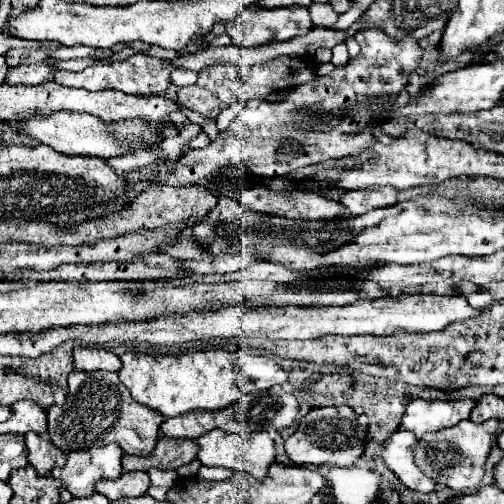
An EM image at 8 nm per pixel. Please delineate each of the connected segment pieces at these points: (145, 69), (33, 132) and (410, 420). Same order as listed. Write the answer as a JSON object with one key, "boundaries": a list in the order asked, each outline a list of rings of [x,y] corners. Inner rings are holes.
{"boundaries":[[[[132,53],[128,59],[124,61],[96,61],[92,67],[80,71],[80,73],[72,73],[72,71],[54,71],[54,83],[66,85],[66,87],[82,87],[88,91],[100,91],[100,89],[118,89],[124,93],[132,93],[132,95],[164,95],[166,89],[170,87],[170,73],[176,67],[172,65],[172,61],[168,59],[158,59],[152,57],[148,53]]],[[[56,111],[52,115],[32,115],[28,119],[10,119],[10,123],[22,125],[22,129],[18,129],[14,133],[36,139],[38,143],[54,147],[60,153],[90,155],[90,157],[102,157],[102,159],[124,155],[124,151],[118,151],[118,147],[114,147],[114,139],[110,139],[110,135],[106,135],[106,131],[102,131],[102,121],[88,113]]],[[[414,399],[406,405],[400,427],[412,431],[418,439],[426,431],[440,431],[442,427],[454,427],[456,423],[468,419],[476,403],[470,399],[460,401],[424,401]]]]}

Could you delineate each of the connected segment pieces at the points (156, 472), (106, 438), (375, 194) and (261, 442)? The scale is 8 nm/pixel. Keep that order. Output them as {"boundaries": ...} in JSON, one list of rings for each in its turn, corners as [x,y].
{"boundaries":[[[[150,469],[148,471],[150,475],[150,489],[148,489],[148,495],[158,499],[158,501],[164,501],[166,499],[166,493],[170,491],[170,487],[174,485],[176,481],[176,471],[162,471],[162,469]]],[[[72,371],[68,375],[68,393],[64,405],[52,405],[46,411],[48,437],[64,453],[88,451],[108,443],[116,443],[128,455],[150,455],[158,441],[158,431],[164,421],[158,411],[136,403],[130,391],[110,371]]],[[[362,187],[344,191],[338,199],[350,215],[362,215],[370,209],[382,209],[396,203],[396,191],[394,187]]],[[[212,429],[206,435],[200,435],[196,439],[196,443],[200,445],[198,451],[198,459],[202,465],[210,465],[210,467],[228,467],[232,471],[242,471],[242,473],[250,473],[252,477],[256,477],[258,481],[262,481],[266,477],[266,471],[270,467],[270,463],[276,457],[276,449],[274,449],[274,441],[272,435],[266,431],[258,431],[258,433],[248,433],[246,437],[238,435],[238,433],[226,433],[222,429]]]]}

